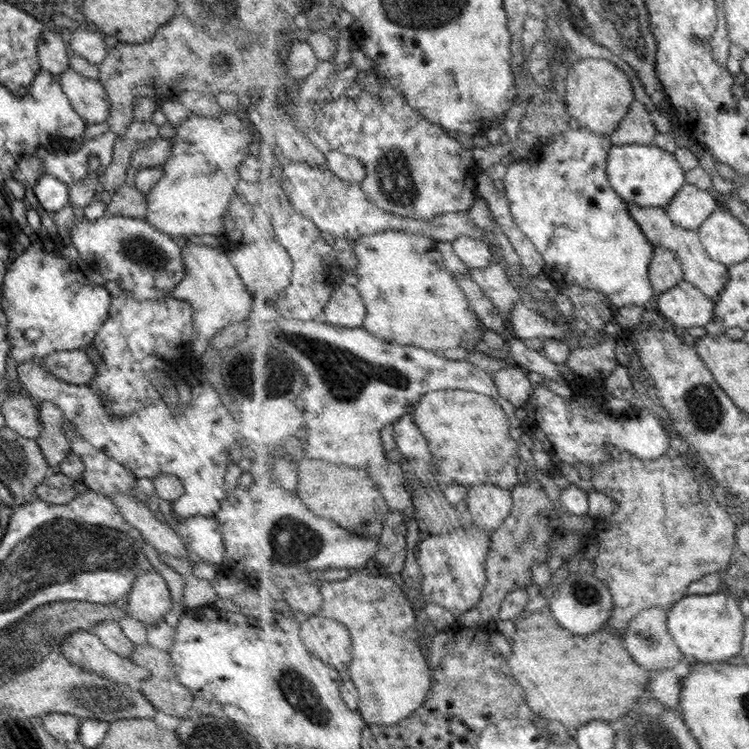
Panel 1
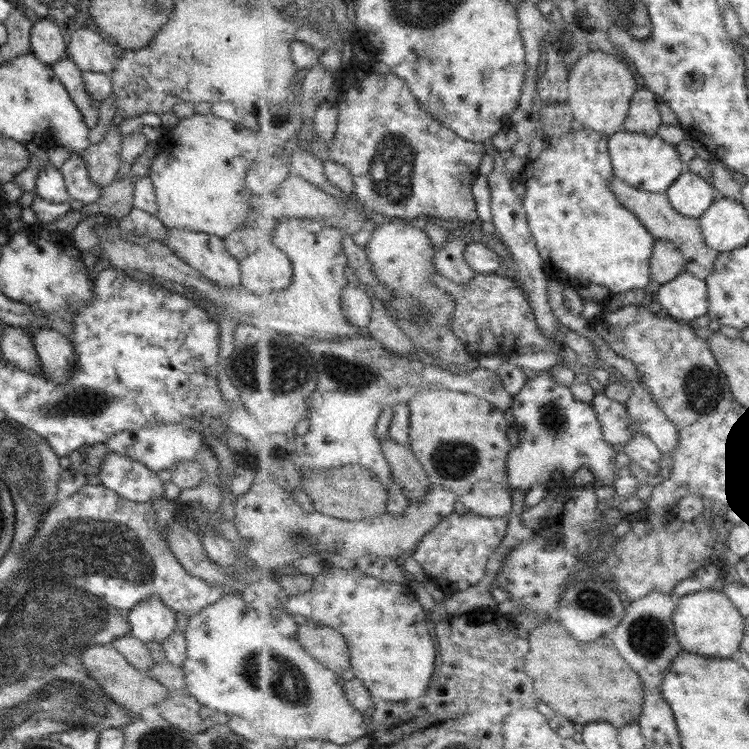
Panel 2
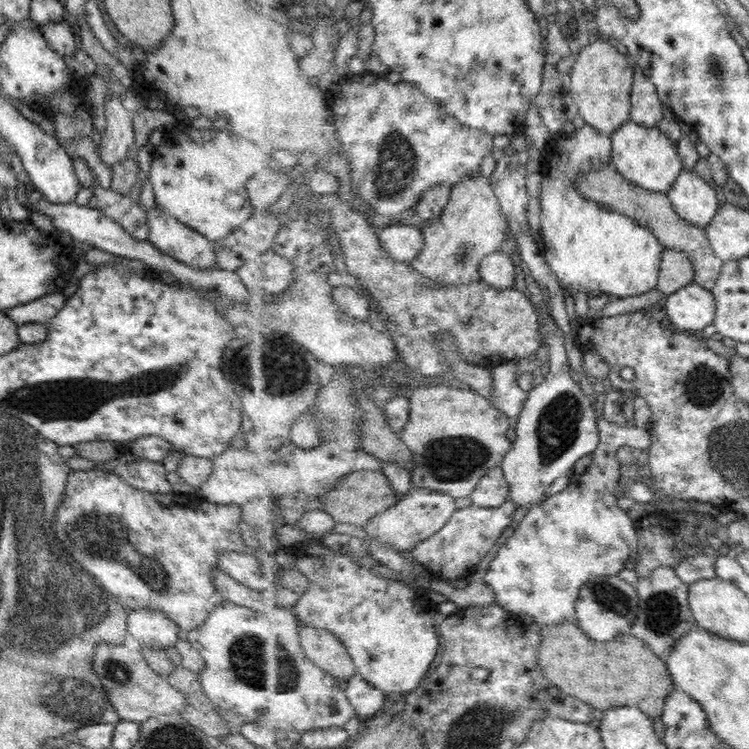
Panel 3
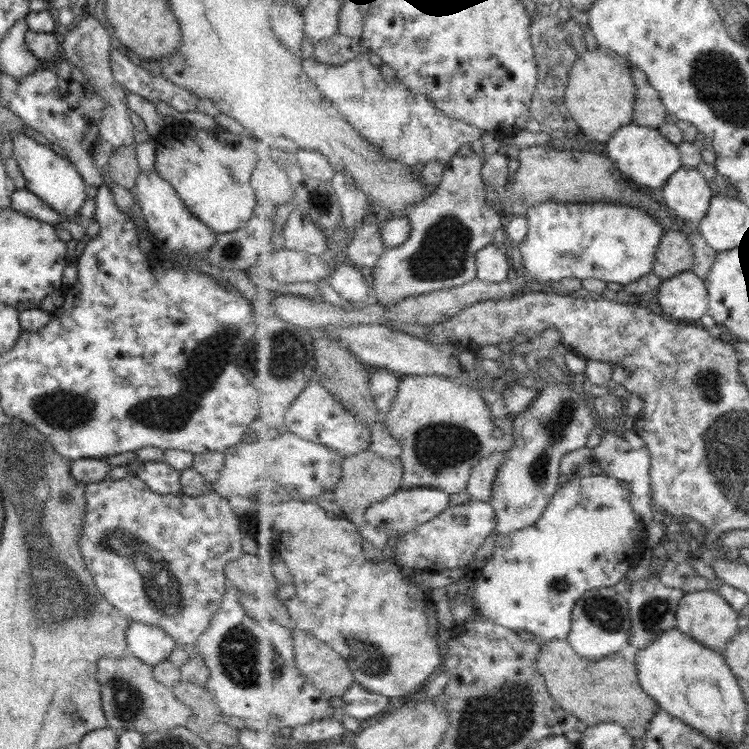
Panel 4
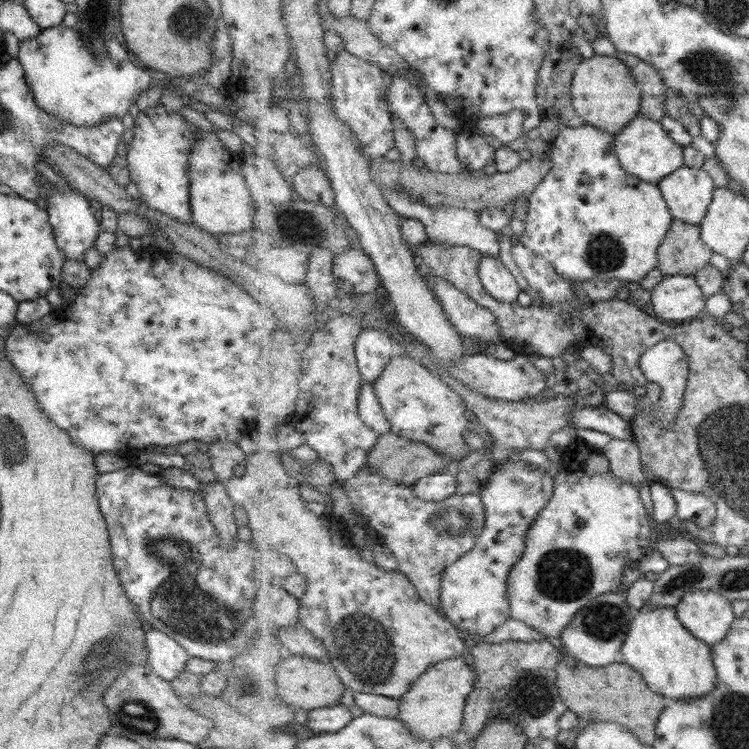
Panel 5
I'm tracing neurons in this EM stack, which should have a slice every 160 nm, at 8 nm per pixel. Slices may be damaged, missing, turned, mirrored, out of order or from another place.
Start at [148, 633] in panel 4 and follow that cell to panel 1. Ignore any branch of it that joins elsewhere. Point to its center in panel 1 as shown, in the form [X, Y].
[147, 603]

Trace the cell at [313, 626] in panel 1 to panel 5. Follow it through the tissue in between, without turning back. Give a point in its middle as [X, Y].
[306, 685]

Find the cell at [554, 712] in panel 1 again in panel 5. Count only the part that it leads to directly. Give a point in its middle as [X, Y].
[618, 694]

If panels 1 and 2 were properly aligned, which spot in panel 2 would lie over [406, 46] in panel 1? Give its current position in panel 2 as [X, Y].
[408, 53]

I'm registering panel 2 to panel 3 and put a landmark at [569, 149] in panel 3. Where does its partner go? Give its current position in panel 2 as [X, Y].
[561, 150]

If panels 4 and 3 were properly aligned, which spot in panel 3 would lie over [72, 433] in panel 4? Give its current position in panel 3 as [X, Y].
[62, 423]

